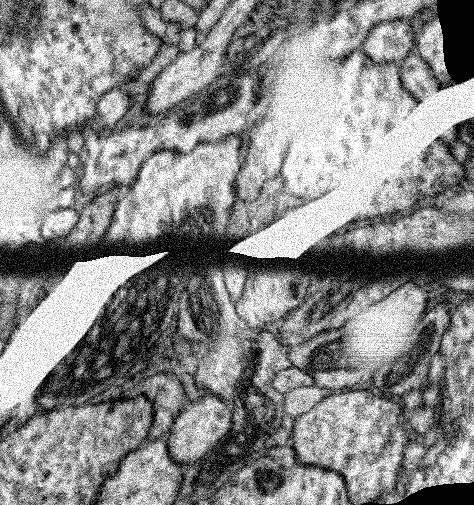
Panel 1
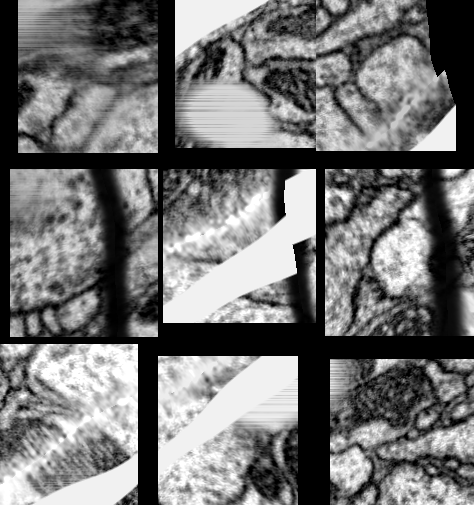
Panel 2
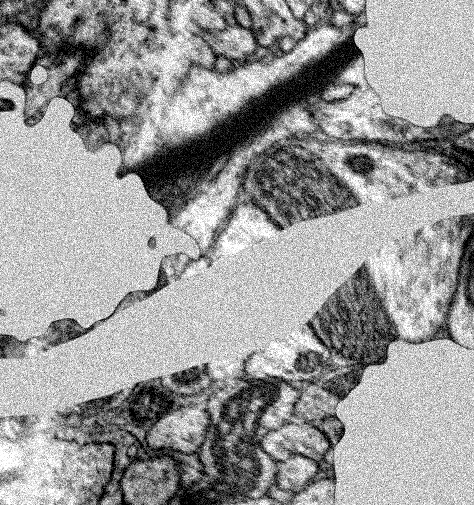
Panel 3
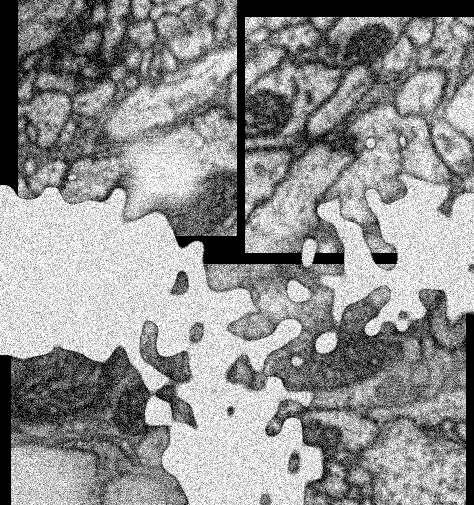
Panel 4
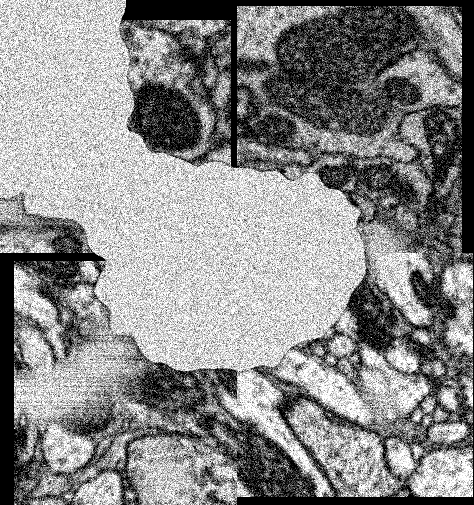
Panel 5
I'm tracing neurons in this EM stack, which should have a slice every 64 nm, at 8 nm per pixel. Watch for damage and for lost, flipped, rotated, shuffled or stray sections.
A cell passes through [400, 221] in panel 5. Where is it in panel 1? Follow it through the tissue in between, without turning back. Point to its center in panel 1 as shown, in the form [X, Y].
[299, 402]

